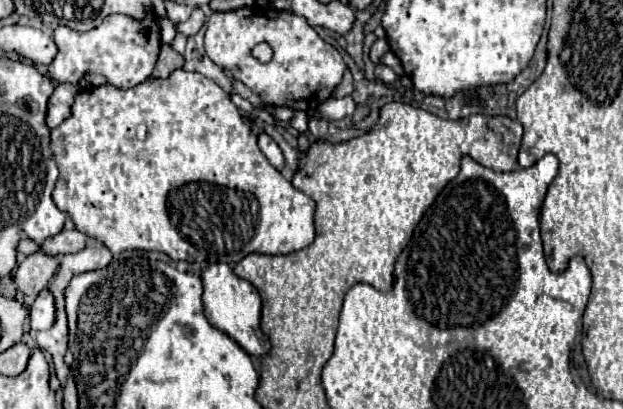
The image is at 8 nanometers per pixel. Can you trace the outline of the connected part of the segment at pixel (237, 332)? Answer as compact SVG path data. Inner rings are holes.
M212 264L204 268L202 282L204 282L204 294L202 294L204 314L210 320L210 324L222 330L224 334L228 334L232 340L236 340L250 356L262 358L264 354L268 354L272 346L270 346L268 336L260 328L262 300L260 300L258 290L250 282L234 276L228 264Z

